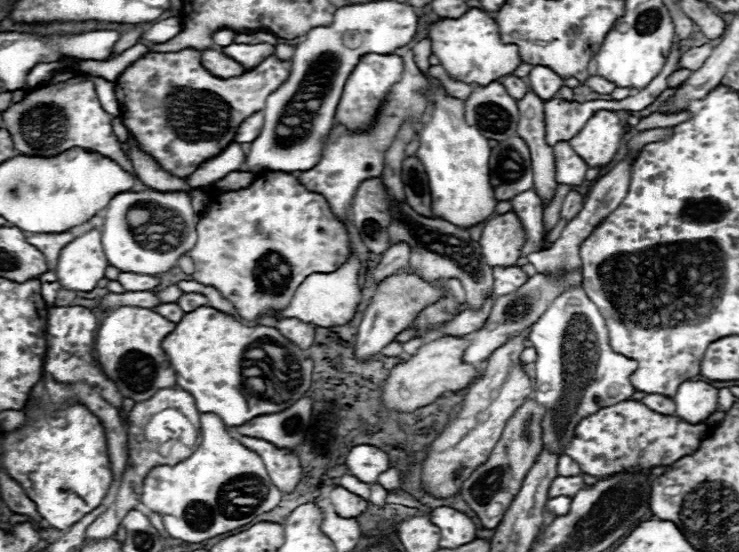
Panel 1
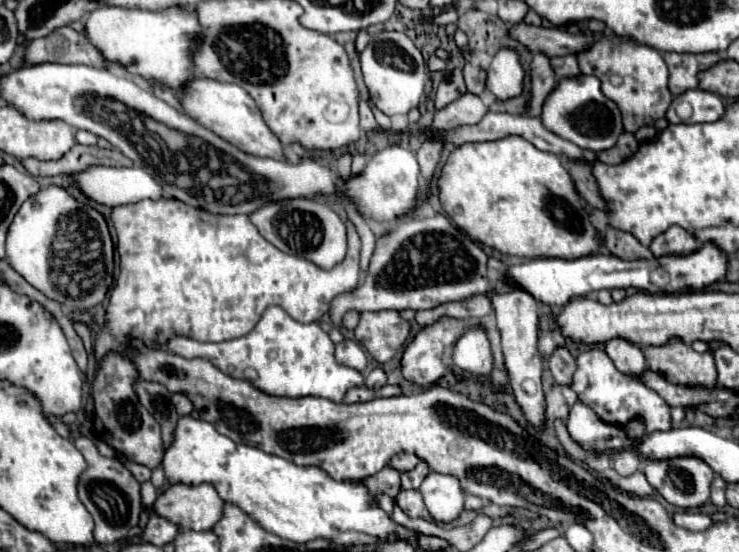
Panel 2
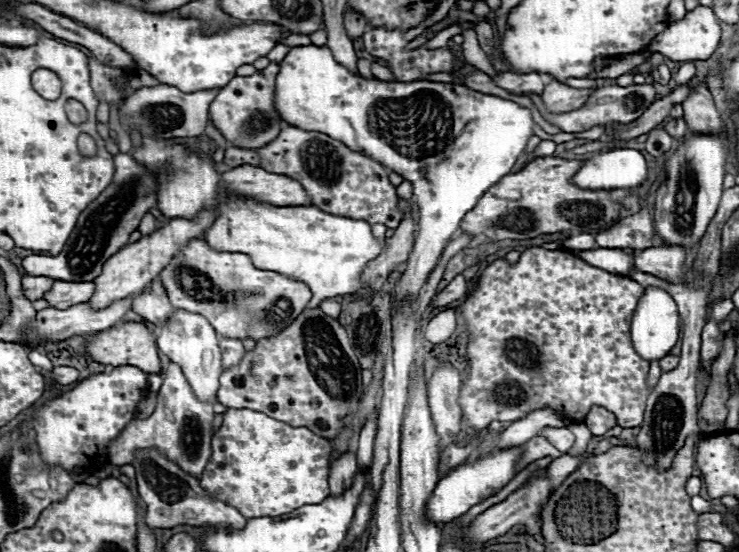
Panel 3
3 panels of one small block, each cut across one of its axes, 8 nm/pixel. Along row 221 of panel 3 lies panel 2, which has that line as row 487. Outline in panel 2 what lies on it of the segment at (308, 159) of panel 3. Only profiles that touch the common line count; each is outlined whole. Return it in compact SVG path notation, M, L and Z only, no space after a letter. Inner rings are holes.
M386 464L374 476L368 476L368 478L360 480L360 484L364 484L370 492L370 498L372 498L370 504L378 506L378 496L380 494L388 494L388 496L396 498L396 494L400 492L400 472L394 470L390 464Z

